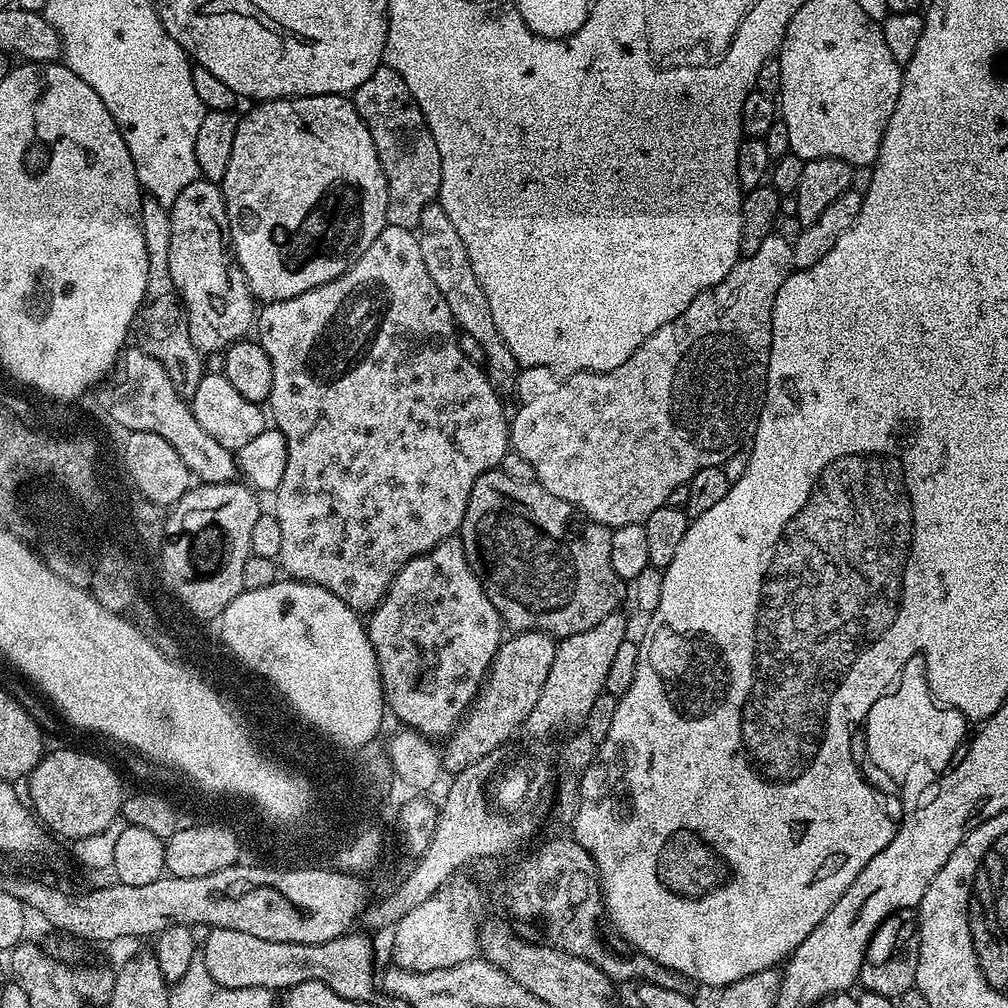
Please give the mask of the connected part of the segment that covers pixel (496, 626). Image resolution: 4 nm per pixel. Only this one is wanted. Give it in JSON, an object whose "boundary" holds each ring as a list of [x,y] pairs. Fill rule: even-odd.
{"boundary":[[[452,538],[443,540],[441,544],[437,544],[435,548],[431,548],[429,552],[424,552],[418,556],[418,562],[411,561],[399,574],[392,580],[392,584],[388,588],[388,593],[381,600],[380,605],[367,617],[366,627],[368,637],[374,646],[374,654],[378,658],[378,666],[380,667],[380,681],[384,687],[384,702],[389,713],[392,712],[401,720],[401,725],[407,726],[413,732],[419,732],[421,736],[427,738],[435,738],[440,736],[444,738],[452,732],[458,721],[461,719],[463,710],[469,705],[470,699],[474,694],[474,684],[472,688],[472,680],[479,681],[485,675],[489,664],[492,663],[494,654],[500,648],[502,643],[502,635],[500,636],[500,628],[502,629],[502,621],[500,615],[494,610],[492,604],[486,598],[484,591],[480,586],[480,581],[475,575],[470,574],[469,569],[464,566],[450,566],[450,560],[456,560],[463,565],[464,545],[459,539]]]}

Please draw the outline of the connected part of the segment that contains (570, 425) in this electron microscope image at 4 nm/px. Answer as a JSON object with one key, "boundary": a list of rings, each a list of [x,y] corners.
{"boundary":[[[773,234],[758,246],[758,250],[741,255],[740,259],[724,278],[710,288],[699,292],[686,310],[678,314],[666,326],[662,326],[630,358],[622,362],[622,366],[614,366],[609,372],[573,372],[565,375],[561,384],[555,384],[548,380],[549,369],[525,367],[515,377],[514,389],[520,395],[520,405],[516,413],[510,416],[510,444],[514,451],[526,462],[530,462],[533,477],[538,481],[541,488],[550,494],[570,502],[576,511],[587,516],[596,524],[604,524],[609,530],[630,526],[631,524],[643,524],[654,510],[665,507],[672,496],[675,488],[683,489],[690,477],[698,474],[703,468],[719,468],[727,465],[728,455],[740,444],[740,439],[749,431],[754,417],[758,412],[758,394],[764,391],[764,379],[768,373],[768,351],[772,341],[772,311],[774,310],[774,298],[787,278],[788,273],[793,271],[792,246],[789,237]]]}

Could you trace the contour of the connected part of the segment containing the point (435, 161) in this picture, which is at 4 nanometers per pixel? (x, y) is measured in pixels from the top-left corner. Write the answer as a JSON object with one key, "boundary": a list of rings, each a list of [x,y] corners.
{"boundary":[[[381,66],[370,74],[354,93],[354,103],[364,125],[374,138],[374,146],[378,150],[380,165],[388,183],[388,224],[397,224],[403,228],[415,229],[420,223],[422,210],[426,210],[440,195],[440,155],[434,138],[428,132],[428,124],[424,120],[422,110],[414,102],[410,90],[406,90],[406,82],[394,69]]]}

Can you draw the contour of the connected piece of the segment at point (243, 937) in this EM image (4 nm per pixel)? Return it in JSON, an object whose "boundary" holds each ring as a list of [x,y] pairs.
{"boundary":[[[212,928],[208,932],[209,936],[202,940],[202,968],[210,974],[210,978],[214,978],[214,982],[227,988],[287,990],[295,984],[305,984],[306,981],[321,981],[340,998],[362,1004],[374,992],[374,948],[369,938],[371,935],[360,932],[352,933],[352,930],[348,930],[322,944],[290,944],[286,941],[266,941],[265,938],[254,937],[241,930]]]}

